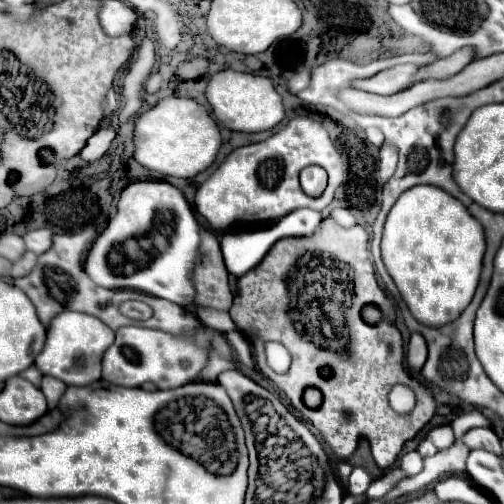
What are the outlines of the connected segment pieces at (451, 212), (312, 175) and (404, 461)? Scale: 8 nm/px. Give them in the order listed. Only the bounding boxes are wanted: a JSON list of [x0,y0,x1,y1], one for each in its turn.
[[381,185,485,325],[299,165,327,197],[399,451,423,477]]

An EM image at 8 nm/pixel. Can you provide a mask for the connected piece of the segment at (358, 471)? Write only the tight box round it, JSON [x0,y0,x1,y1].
[347,467,373,493]

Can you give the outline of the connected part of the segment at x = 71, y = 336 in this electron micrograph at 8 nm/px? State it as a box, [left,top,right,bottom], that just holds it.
[35,311,115,387]

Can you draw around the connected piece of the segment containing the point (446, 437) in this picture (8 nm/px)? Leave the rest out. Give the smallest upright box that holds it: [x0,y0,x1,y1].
[429,425,455,449]

